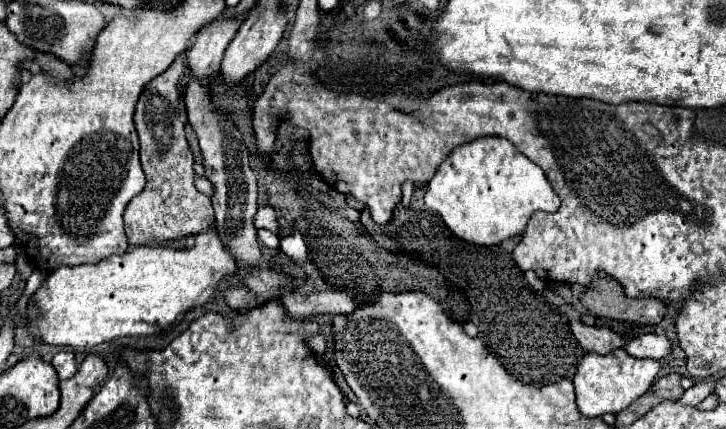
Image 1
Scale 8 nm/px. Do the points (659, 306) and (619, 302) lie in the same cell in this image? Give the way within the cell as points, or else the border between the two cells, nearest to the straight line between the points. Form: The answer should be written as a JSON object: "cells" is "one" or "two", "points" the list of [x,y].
{"cells":"one","points":[[654,305]]}

